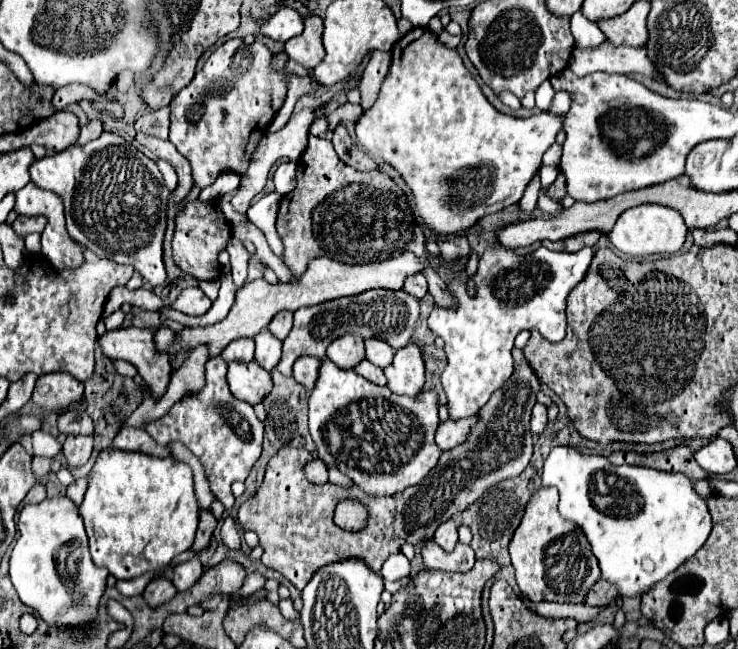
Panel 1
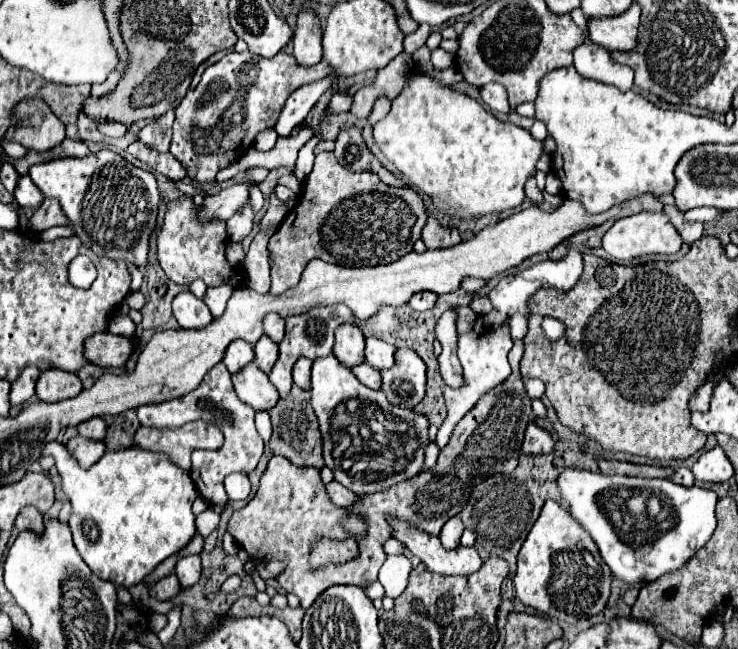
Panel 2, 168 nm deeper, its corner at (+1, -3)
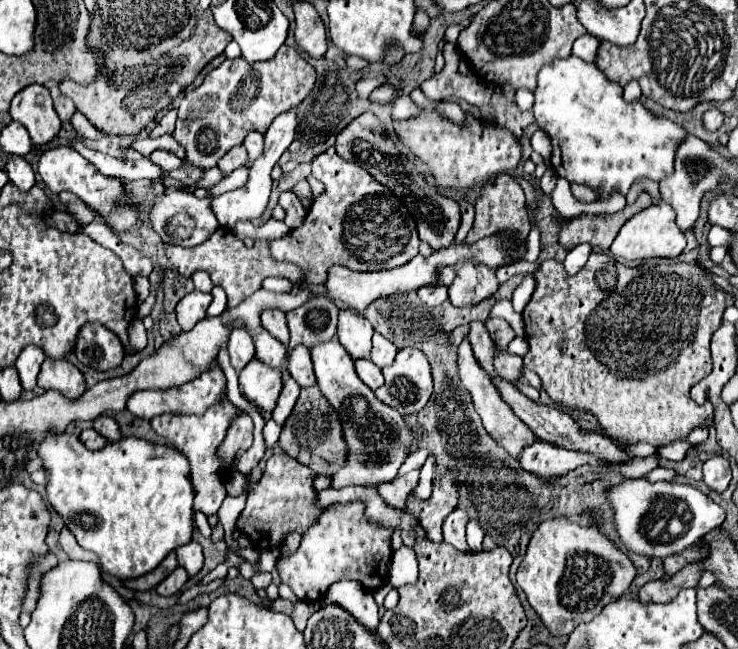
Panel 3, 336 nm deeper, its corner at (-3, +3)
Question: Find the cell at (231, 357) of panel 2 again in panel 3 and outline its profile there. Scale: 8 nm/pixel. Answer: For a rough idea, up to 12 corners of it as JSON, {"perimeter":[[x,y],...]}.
{"perimeter":[[246,330],[228,336],[230,362],[240,372],[254,358]]}

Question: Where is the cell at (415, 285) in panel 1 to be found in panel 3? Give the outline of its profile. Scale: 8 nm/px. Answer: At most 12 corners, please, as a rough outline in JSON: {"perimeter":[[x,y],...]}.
{"perimeter":[[422,286],[418,296],[426,306],[440,306],[448,298],[444,286]]}

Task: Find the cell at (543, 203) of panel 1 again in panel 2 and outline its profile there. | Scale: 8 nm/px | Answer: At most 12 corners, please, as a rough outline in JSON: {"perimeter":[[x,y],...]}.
{"perimeter":[[536,178],[526,182],[526,198],[542,204],[542,192],[536,188]]}

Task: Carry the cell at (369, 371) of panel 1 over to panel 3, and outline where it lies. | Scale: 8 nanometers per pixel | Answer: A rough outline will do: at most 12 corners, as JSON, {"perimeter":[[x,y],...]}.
{"perimeter":[[354,360],[358,378],[372,390],[384,384],[372,360]]}

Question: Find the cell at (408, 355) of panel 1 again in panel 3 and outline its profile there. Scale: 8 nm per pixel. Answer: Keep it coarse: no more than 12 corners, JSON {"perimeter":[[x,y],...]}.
{"perimeter":[[416,348],[398,350],[374,392],[404,416],[432,396],[430,364]]}

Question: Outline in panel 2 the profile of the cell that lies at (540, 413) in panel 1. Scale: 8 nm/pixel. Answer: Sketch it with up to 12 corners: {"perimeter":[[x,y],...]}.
{"perimeter":[[534,420],[526,428],[522,452],[546,454],[554,438]]}

